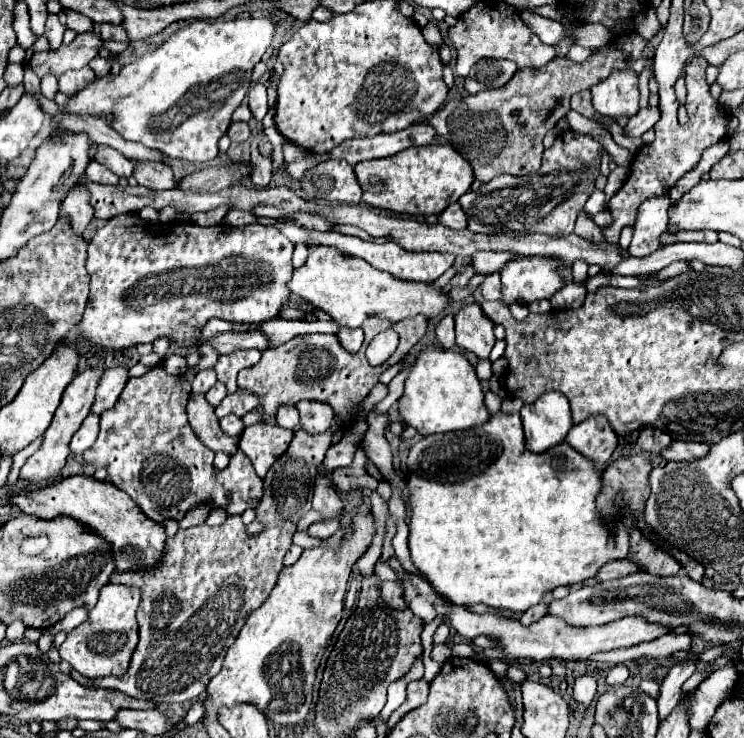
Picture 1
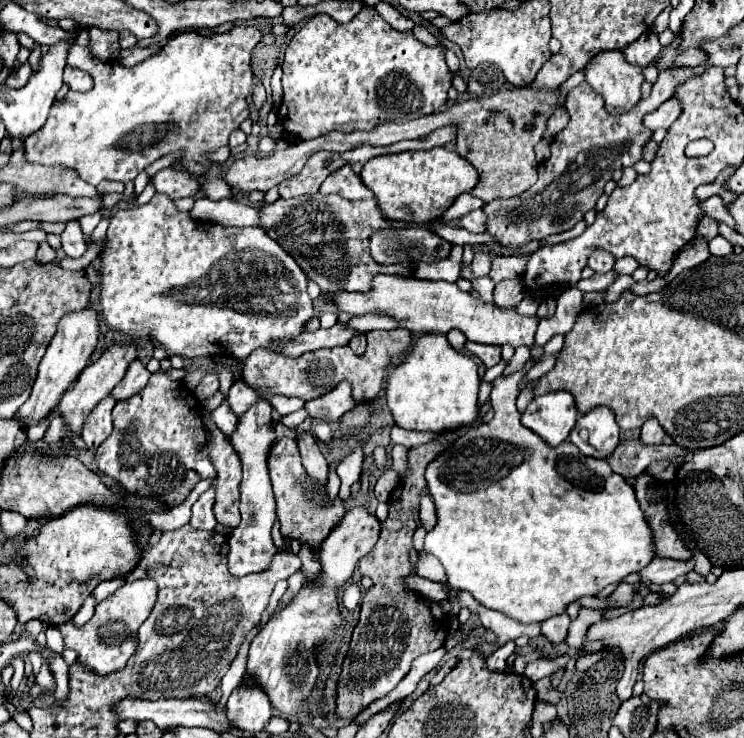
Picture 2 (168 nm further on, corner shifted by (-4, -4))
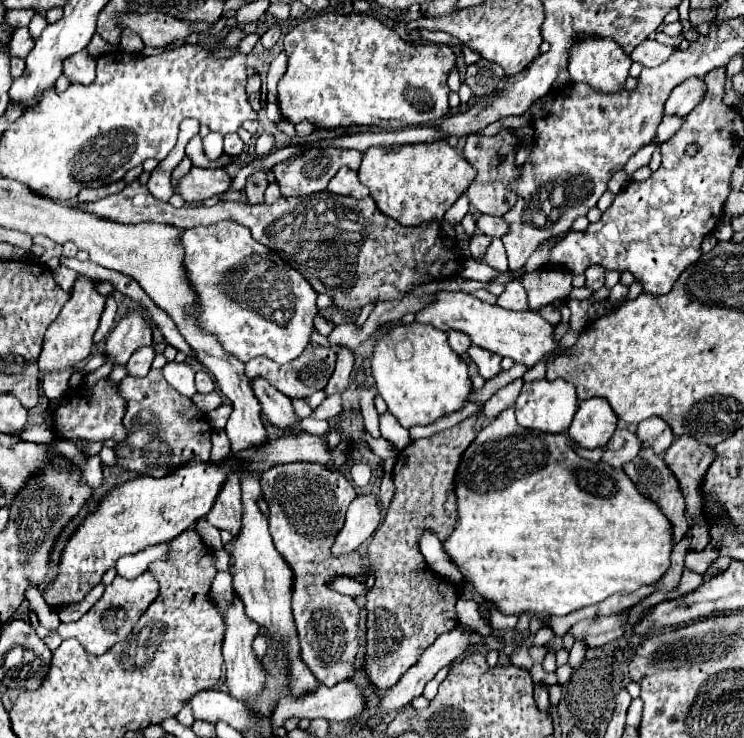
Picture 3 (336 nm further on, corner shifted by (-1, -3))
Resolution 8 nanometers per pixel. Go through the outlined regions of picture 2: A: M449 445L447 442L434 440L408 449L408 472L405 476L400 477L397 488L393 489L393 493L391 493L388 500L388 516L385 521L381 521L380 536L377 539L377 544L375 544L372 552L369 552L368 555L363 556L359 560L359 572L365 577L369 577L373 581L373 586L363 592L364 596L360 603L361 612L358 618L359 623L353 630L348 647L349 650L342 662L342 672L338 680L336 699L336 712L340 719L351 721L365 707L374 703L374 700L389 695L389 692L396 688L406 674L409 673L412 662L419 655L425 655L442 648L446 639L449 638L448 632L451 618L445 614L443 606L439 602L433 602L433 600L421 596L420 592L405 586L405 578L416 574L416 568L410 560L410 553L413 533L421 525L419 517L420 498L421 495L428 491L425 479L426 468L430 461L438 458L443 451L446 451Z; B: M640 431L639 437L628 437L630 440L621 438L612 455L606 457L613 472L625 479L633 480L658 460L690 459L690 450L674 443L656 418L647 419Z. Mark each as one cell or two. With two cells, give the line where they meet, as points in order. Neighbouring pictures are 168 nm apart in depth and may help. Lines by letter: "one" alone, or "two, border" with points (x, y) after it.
A: one
B: two, border (638, 438), (645, 444), (673, 443)

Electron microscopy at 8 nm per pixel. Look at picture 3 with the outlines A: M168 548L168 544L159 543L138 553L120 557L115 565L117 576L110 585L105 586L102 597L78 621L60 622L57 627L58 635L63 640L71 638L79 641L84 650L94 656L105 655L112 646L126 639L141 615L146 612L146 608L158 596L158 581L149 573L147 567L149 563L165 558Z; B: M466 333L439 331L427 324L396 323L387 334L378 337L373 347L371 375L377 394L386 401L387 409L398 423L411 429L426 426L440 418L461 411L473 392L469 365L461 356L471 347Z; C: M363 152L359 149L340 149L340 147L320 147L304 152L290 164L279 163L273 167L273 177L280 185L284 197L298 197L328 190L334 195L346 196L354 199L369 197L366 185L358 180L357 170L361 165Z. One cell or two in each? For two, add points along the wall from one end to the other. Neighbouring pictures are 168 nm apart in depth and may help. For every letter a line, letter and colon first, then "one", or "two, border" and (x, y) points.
A: two, border (147, 570), (130, 579), (117, 576)
B: two, border (447, 332), (446, 340), (449, 346), (460, 356)
C: two, border (356, 171), (347, 166), (342, 166), (329, 179), (326, 186), (327, 189)

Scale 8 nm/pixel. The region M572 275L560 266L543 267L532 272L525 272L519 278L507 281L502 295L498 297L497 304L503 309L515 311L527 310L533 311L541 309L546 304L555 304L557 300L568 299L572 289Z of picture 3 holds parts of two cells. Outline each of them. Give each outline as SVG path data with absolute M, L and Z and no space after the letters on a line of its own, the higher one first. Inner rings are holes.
M560 266L543 267L519 276L526 289L527 306L533 311L557 300L568 299L572 289L572 275Z
M519 278L508 280L502 295L497 300L497 304L503 309L521 311L529 308L526 289Z

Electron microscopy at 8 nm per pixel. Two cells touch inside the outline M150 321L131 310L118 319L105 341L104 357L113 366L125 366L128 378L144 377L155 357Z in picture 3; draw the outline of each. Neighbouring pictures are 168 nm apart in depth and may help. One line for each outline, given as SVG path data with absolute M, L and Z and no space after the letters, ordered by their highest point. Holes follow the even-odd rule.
M131 310L118 319L105 341L104 357L113 366L125 366L139 347L152 346L150 321L139 311Z
M152 346L139 347L134 351L125 365L128 378L144 377L151 370L151 363L155 357Z

